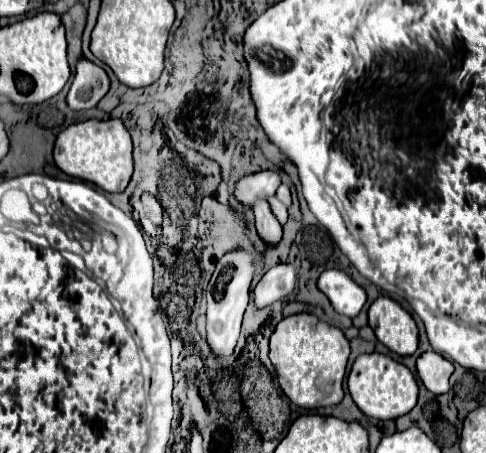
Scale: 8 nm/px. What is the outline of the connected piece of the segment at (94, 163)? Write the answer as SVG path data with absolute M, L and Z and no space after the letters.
M84 120L58 134L54 162L68 176L92 182L104 192L122 192L132 178L132 140L122 120Z

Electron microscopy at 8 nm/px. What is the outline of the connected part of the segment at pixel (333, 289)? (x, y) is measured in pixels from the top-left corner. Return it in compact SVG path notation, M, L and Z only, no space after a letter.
M324 270L318 278L318 288L328 296L338 314L354 318L366 304L364 288L342 270Z

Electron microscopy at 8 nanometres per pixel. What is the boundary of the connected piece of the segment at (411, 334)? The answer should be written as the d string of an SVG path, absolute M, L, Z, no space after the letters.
M378 296L368 310L368 324L376 338L392 352L410 356L418 348L418 326L410 312L406 312L396 300Z

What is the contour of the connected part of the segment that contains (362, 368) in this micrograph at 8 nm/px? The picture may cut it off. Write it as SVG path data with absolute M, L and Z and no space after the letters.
M378 352L360 354L354 360L352 370L348 374L348 390L354 402L358 404L358 408L366 416L372 416L378 420L394 420L398 416L404 416L416 406L416 400L418 400L418 384L412 372L404 364Z

